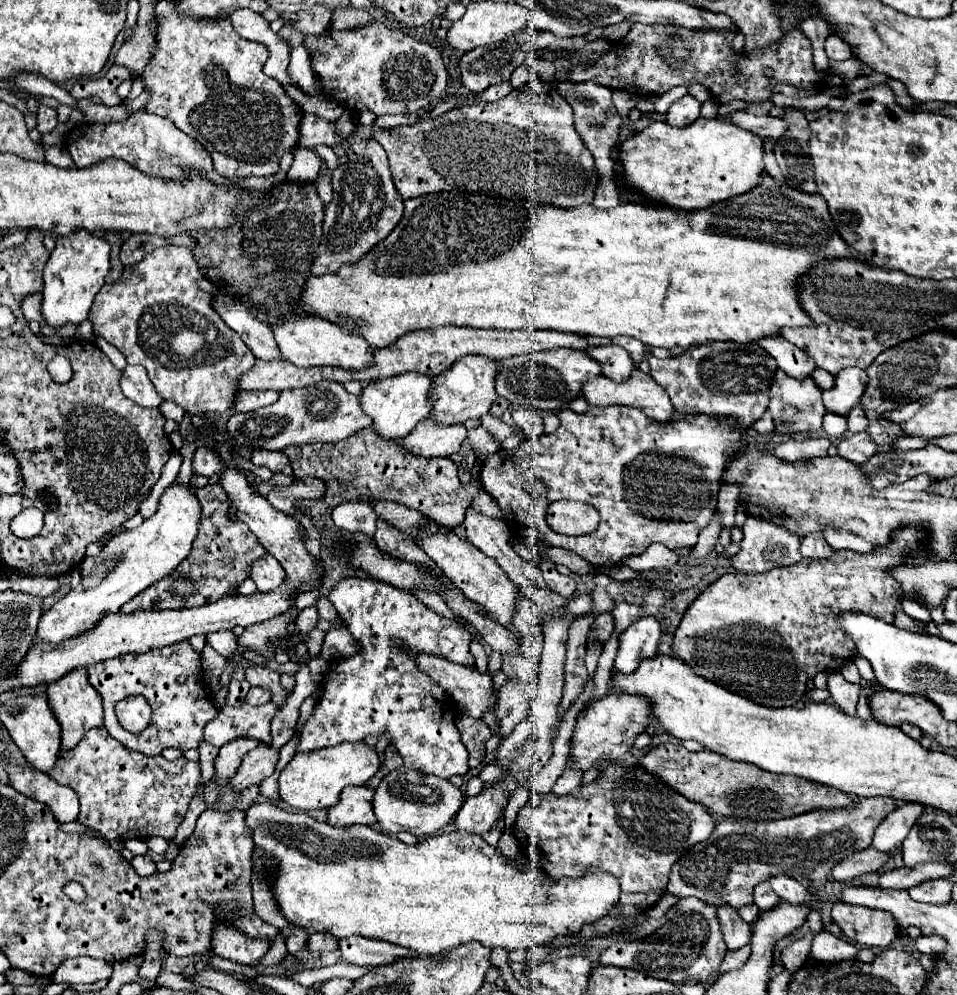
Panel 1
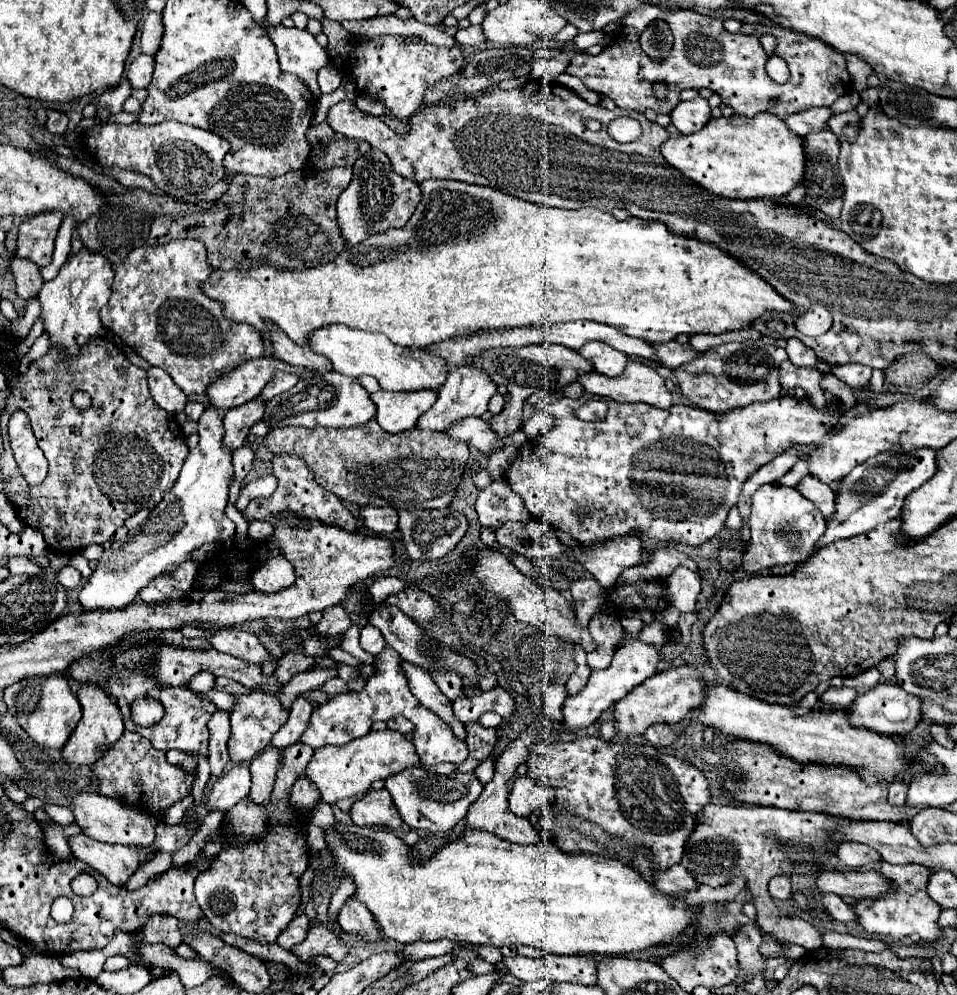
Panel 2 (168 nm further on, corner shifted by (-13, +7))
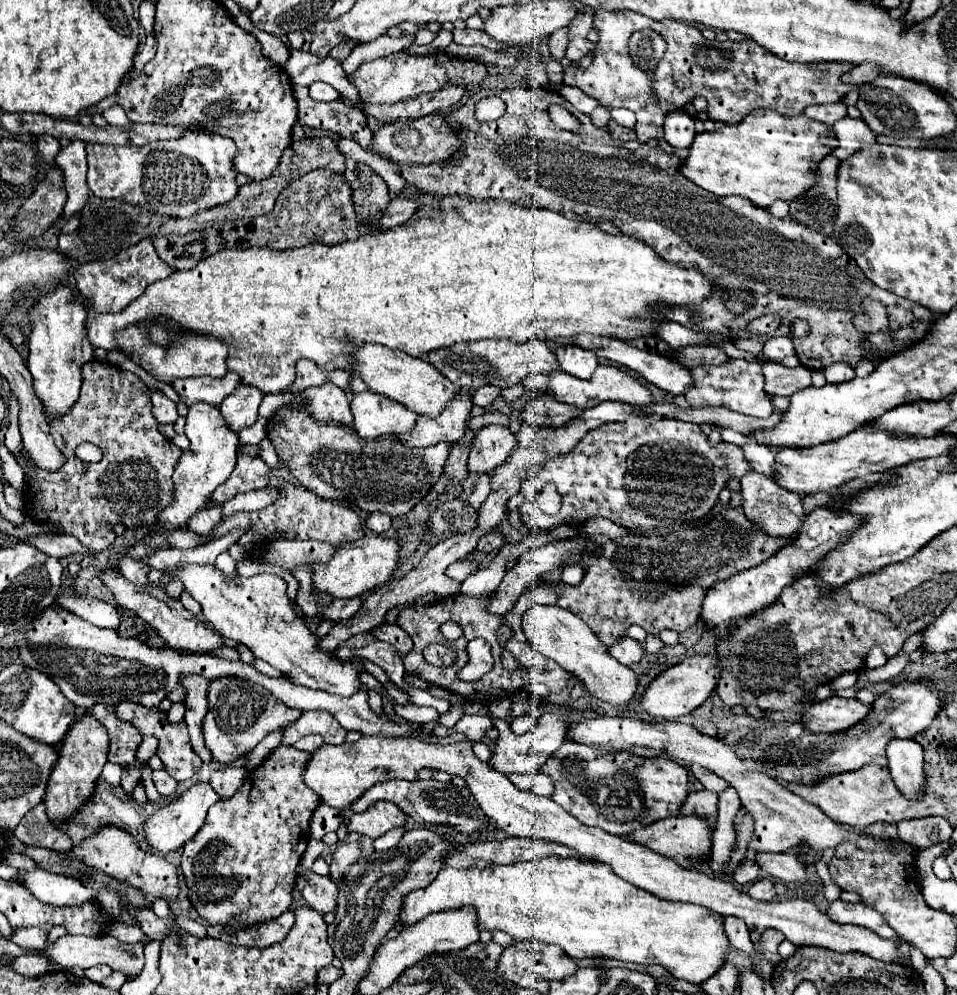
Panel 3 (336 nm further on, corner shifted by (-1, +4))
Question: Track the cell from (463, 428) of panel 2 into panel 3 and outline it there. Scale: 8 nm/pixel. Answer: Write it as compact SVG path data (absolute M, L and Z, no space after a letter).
M487 425L477 431L473 437L473 449L469 455L471 473L489 473L495 467L501 467L513 449L517 447L515 433L505 425Z

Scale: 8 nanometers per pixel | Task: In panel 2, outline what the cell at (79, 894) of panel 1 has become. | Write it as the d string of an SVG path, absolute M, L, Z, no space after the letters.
M81 872L81 874L77 874L77 876L73 878L71 888L73 888L73 892L75 892L77 896L91 896L91 894L97 890L97 880L95 880L95 876L89 874L89 872Z

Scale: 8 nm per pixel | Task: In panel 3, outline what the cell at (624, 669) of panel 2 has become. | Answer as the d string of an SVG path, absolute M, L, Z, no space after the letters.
M487 713L487 715L493 721L493 725L499 729L499 741L497 741L497 747L495 747L495 751L493 751L491 759L489 759L489 765L495 771L503 773L503 775L511 775L511 773L537 773L541 769L541 765L545 763L545 759L549 755L553 755L561 747L561 741L565 739L567 727L565 727L565 723L563 723L559 713L551 713L551 715L543 713L537 719L535 727L529 733L525 733L525 735L511 733L507 721L503 721L499 717L493 717L491 713Z

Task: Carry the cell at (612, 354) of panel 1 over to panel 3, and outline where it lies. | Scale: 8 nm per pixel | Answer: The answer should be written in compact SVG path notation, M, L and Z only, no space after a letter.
M577 345L557 347L555 357L565 373L579 377L579 379L591 379L593 371L599 365L599 359L597 359L597 355L593 355L593 351L587 351L587 349L577 347Z

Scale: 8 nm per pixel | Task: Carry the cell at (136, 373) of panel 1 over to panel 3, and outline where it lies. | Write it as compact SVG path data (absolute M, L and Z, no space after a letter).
M153 391L153 415L159 423L171 423L171 425L175 425L175 421L179 419L175 403L167 399L161 391Z

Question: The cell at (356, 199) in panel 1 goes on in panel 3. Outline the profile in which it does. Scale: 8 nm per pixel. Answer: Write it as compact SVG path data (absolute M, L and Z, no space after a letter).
M395 197L395 199L389 203L389 209L385 211L385 215L381 217L381 227L383 227L383 229L391 229L391 227L397 227L397 225L407 223L409 217L411 217L419 207L421 207L419 201Z

